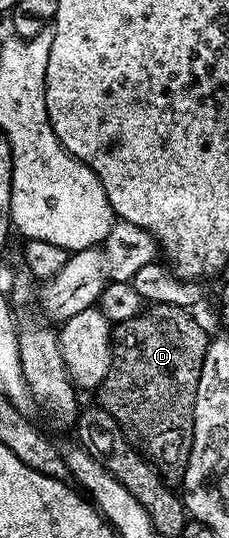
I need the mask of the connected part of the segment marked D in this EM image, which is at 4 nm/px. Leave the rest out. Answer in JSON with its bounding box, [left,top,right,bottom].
[98,303,210,485]

